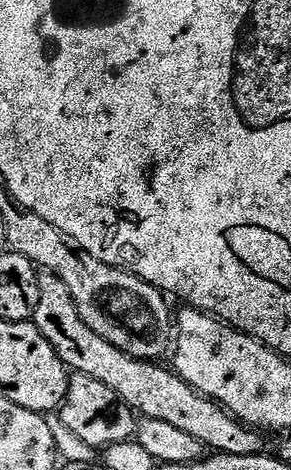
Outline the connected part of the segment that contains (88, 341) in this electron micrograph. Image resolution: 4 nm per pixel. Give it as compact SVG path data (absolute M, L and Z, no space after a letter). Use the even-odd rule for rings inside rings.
M47 269L40 274L39 286L42 289L42 295L35 308L33 321L45 337L47 335L47 319L51 319L55 323L55 327L59 331L55 335L57 339L52 344L67 366L74 370L79 368L79 353L99 353L97 355L97 361L99 361L97 369L101 369L101 375L105 375L104 382L117 389L121 385L127 385L127 379L123 379L123 375L129 375L129 385L133 381L131 393L135 397L143 399L143 395L147 391L147 409L143 413L144 416L169 421L169 423L191 433L210 448L213 446L213 449L218 452L253 454L261 449L261 441L258 437L260 434L243 425L238 418L232 417L220 403L204 396L172 370L168 369L167 371L159 366L159 363L133 357L100 333L94 332L84 320L66 281L54 270ZM63 333L65 333L65 339L63 339ZM115 371L121 371L119 373L121 379L117 377L117 381L115 381Z

